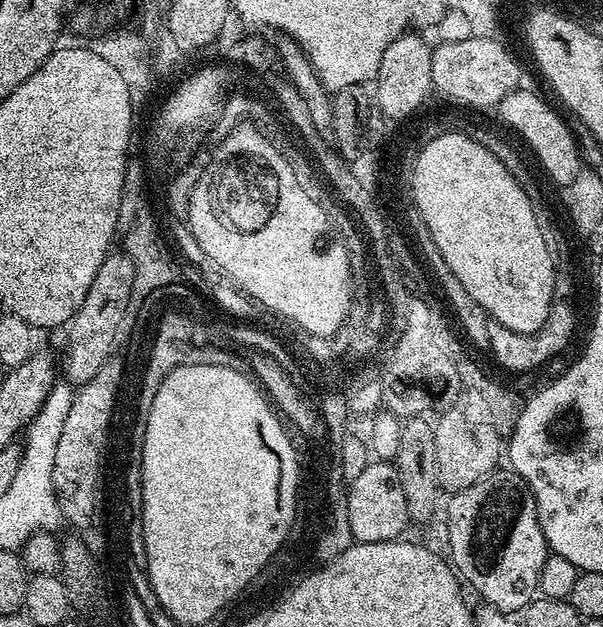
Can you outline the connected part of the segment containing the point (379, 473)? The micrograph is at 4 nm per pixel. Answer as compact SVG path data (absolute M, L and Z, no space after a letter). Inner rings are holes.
M370 462L358 478L347 485L348 517L352 539L357 544L399 540L405 535L404 527L410 524L406 498L402 495L402 482L392 462Z

